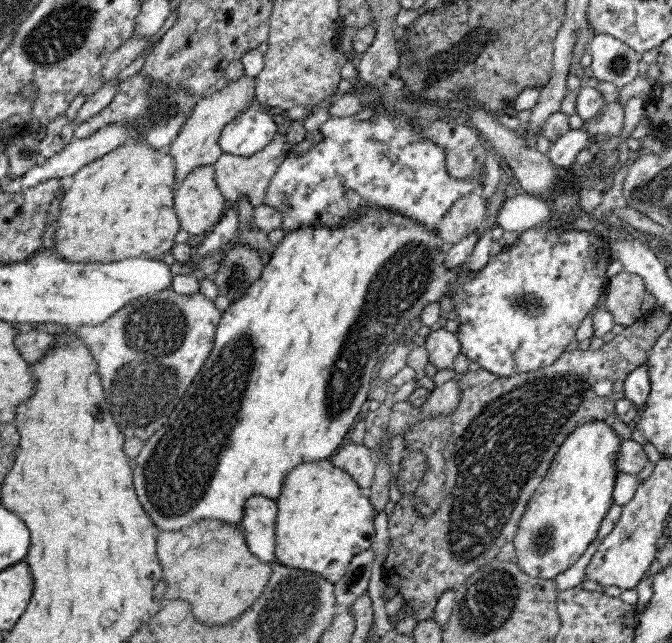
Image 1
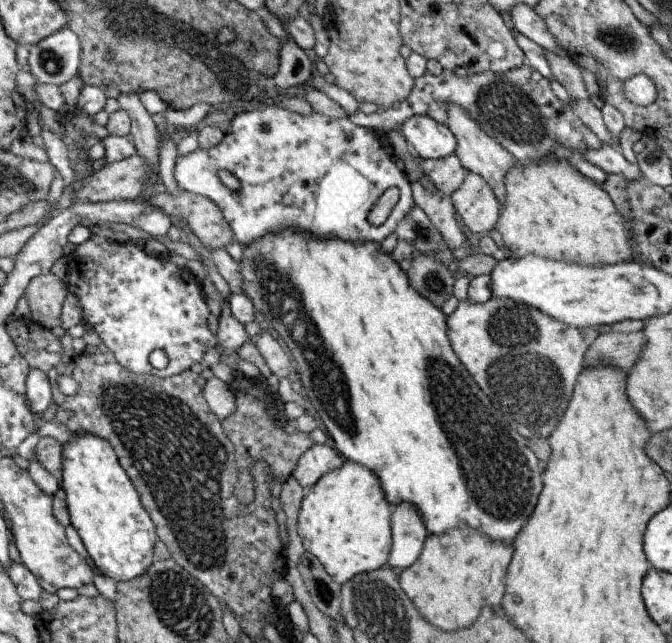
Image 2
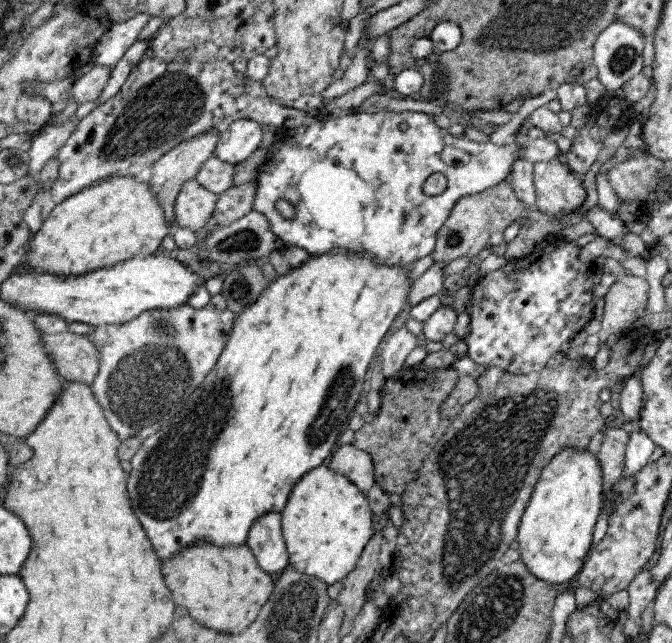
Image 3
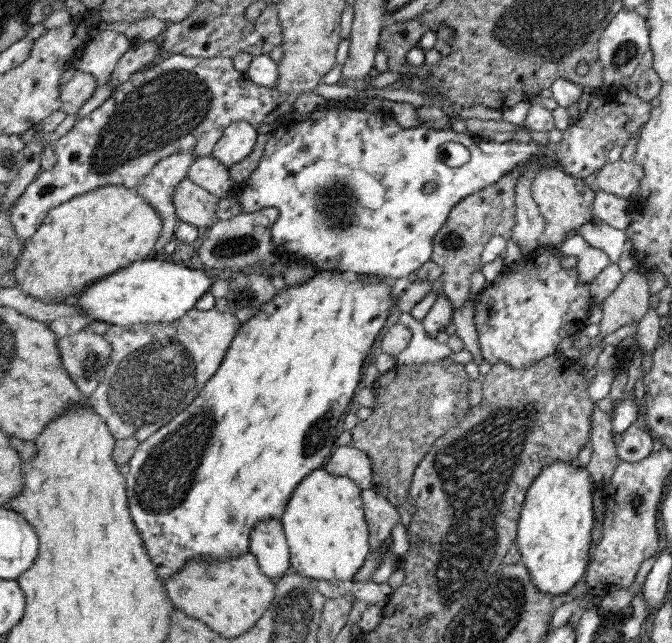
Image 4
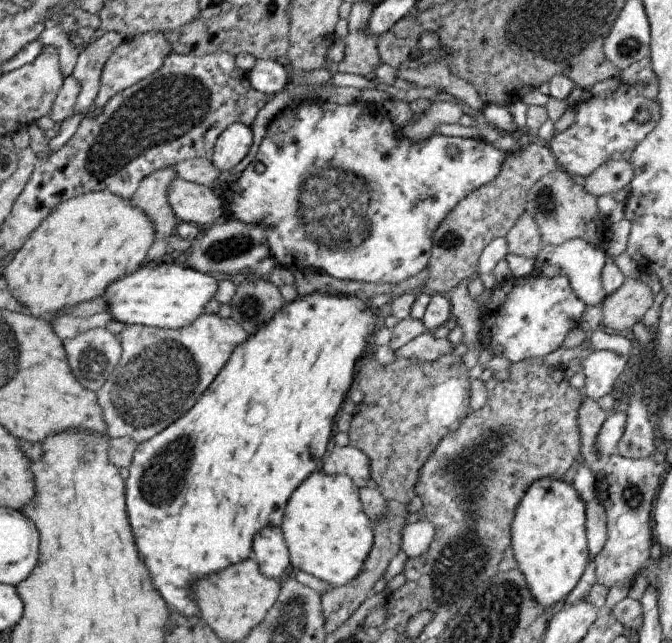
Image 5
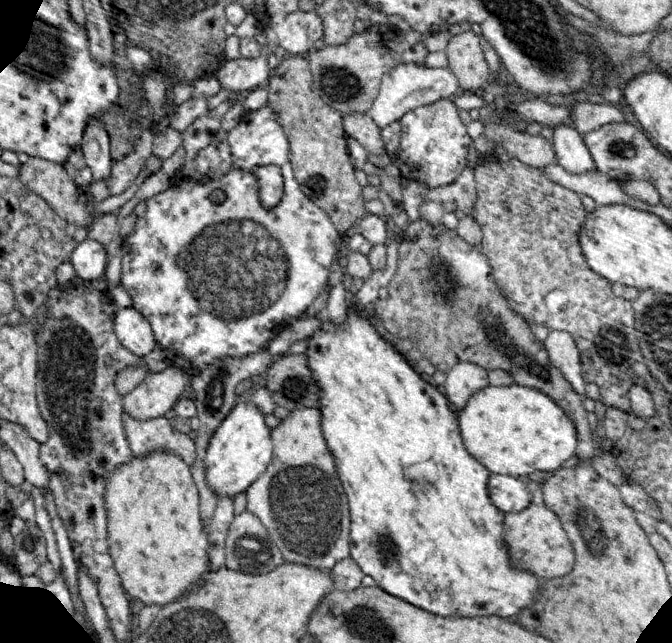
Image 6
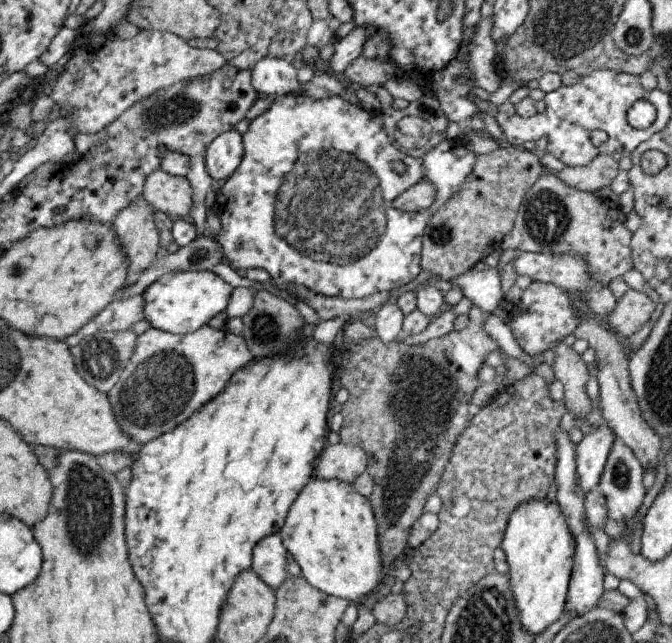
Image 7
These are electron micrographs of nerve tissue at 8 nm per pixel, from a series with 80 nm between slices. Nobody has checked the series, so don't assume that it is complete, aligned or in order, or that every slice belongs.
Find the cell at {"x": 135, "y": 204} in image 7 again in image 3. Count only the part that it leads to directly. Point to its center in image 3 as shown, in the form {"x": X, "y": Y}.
{"x": 180, "y": 164}

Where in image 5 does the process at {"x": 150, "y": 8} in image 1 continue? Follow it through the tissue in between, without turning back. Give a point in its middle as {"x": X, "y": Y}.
{"x": 89, "y": 67}

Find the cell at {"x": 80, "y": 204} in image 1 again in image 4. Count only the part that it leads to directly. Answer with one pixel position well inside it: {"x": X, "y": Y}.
{"x": 93, "y": 235}

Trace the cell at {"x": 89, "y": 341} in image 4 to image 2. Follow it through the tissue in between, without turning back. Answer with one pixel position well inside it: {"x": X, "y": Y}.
{"x": 620, "y": 350}

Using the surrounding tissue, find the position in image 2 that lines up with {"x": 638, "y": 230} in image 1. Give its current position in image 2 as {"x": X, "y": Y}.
{"x": 33, "y": 230}

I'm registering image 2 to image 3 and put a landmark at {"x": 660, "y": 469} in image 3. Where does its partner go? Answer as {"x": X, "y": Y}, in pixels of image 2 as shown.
{"x": 11, "y": 469}

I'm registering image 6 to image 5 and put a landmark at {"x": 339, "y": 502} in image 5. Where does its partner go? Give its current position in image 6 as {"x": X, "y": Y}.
{"x": 495, "y": 407}

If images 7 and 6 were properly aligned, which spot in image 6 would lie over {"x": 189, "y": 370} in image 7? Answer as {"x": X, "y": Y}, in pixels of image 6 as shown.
{"x": 307, "y": 473}

